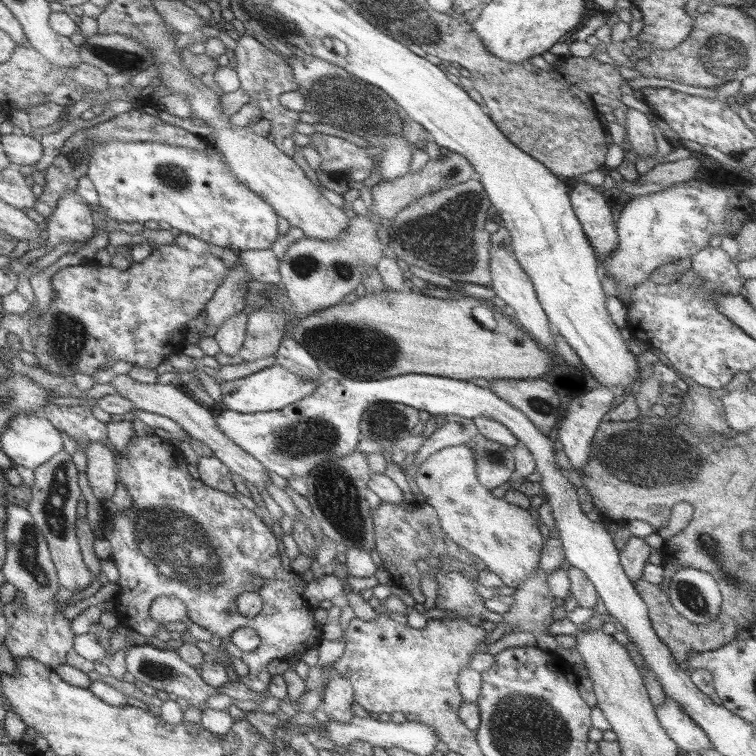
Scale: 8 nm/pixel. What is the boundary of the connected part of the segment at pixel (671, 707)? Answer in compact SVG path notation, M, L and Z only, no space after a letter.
M665 696L663 704L655 706L655 716L665 734L677 744L679 750L699 752L699 748L711 748L705 732L683 712L683 708Z

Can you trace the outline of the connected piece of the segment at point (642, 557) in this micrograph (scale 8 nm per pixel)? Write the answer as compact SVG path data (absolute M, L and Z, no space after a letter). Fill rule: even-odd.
M631 536L627 544L621 548L621 552L617 552L619 566L631 584L641 578L641 570L645 568L645 564L649 564L647 562L649 552L651 548L645 544L645 540L635 538L635 536Z

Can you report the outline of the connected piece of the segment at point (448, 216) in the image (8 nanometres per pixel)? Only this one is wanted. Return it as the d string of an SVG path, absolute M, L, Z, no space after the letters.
M467 180L459 186L443 188L439 192L417 198L391 220L389 244L387 248L393 252L397 260L403 260L409 266L419 266L427 272L439 274L461 284L481 284L489 286L489 236L483 230L485 212L491 202L485 196L479 180Z

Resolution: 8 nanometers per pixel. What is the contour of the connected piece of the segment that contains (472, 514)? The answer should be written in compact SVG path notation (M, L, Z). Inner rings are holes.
M467 444L449 446L431 454L417 466L413 480L425 506L433 510L441 534L477 558L503 586L517 588L533 574L543 542L537 522L529 516L529 510L517 508L503 498L495 498L493 492L479 486L475 458Z

